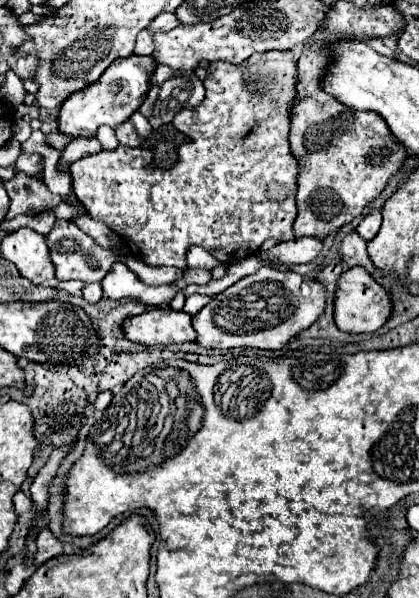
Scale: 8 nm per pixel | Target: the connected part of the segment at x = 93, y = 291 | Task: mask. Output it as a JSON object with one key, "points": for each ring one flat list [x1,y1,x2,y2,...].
{"points":[[92,283,92,285,86,285,82,289,82,297,88,301,88,303,98,303,102,299,102,287,100,283]]}

